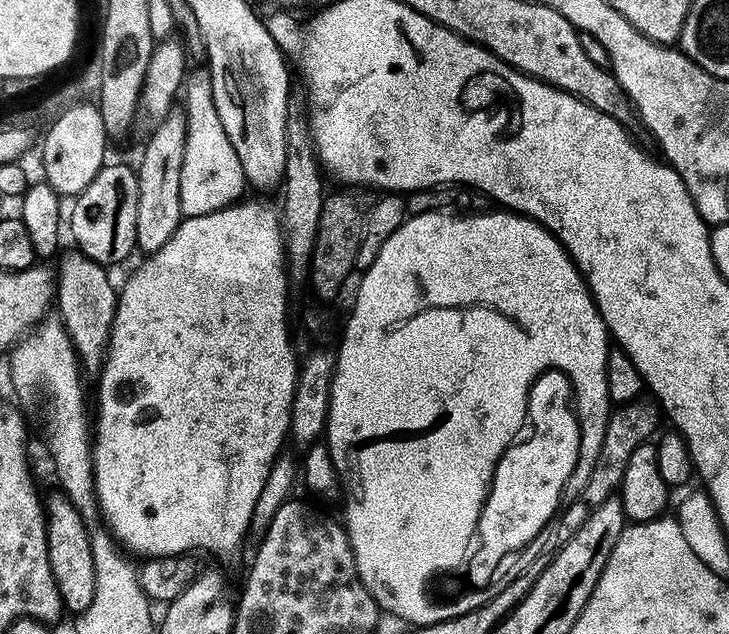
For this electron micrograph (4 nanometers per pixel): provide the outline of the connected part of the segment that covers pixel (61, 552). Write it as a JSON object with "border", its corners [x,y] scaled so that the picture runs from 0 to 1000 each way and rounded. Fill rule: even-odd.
{"border":[[[82,773],[74,776],[63,789],[63,868],[69,880],[69,899],[74,905],[74,918],[80,924],[80,937],[89,961],[95,967],[108,968],[129,945],[130,902],[125,868],[128,841],[96,785]]]}

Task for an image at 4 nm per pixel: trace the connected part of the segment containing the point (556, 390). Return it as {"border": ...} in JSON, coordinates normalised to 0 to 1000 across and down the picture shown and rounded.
{"border":[[[763,582],[745,587],[724,623],[724,655],[730,685],[719,697],[704,699],[691,713],[679,738],[674,773],[657,814],[656,863],[652,879],[643,879],[639,891],[641,912],[654,927],[668,926],[689,883],[722,863],[770,800],[775,763],[796,715],[796,672],[791,666],[796,612],[790,612],[790,593],[785,593],[785,587],[775,591]]]}

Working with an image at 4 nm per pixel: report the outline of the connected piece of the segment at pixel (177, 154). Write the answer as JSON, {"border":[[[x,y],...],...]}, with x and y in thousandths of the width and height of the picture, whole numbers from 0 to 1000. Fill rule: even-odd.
{"border":[[[257,200],[214,202],[189,260],[191,301],[187,304],[187,386],[198,401],[217,396],[239,369],[250,345],[247,338],[247,270],[255,237]]]}

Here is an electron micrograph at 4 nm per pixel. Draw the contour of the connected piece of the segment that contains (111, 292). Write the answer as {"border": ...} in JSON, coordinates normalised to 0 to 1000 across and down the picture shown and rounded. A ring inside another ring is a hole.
{"border":[[[99,394],[88,405],[84,402],[82,431],[78,427],[74,435],[74,479],[82,484],[80,502],[93,522],[93,532],[99,536],[99,544],[104,554],[104,566],[110,571],[110,579],[117,588],[136,588],[139,577],[143,574],[143,557],[148,552],[148,535],[151,533],[151,521],[156,508],[156,495],[159,494],[159,476],[162,472],[160,450],[154,450],[154,442],[148,437],[150,424],[126,412],[115,397]]]}

